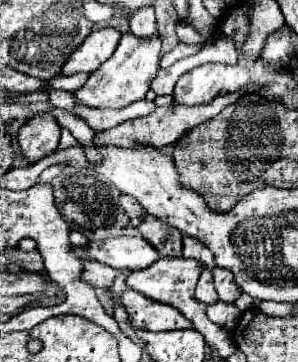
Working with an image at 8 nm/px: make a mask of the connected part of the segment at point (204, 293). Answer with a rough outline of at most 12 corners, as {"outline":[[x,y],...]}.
{"outline":[[200,279],[196,297],[206,305],[216,303],[218,295],[210,279]]}

